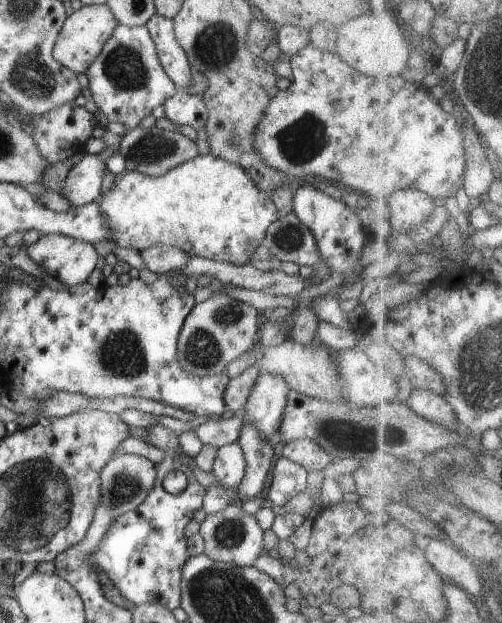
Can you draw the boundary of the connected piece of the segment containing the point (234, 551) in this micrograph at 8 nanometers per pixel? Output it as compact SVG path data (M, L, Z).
M237 501L217 514L207 514L200 522L199 534L204 539L205 556L213 562L231 564L237 568L253 567L257 558L266 552L263 548L264 530L255 520L255 515L244 512L241 503Z

